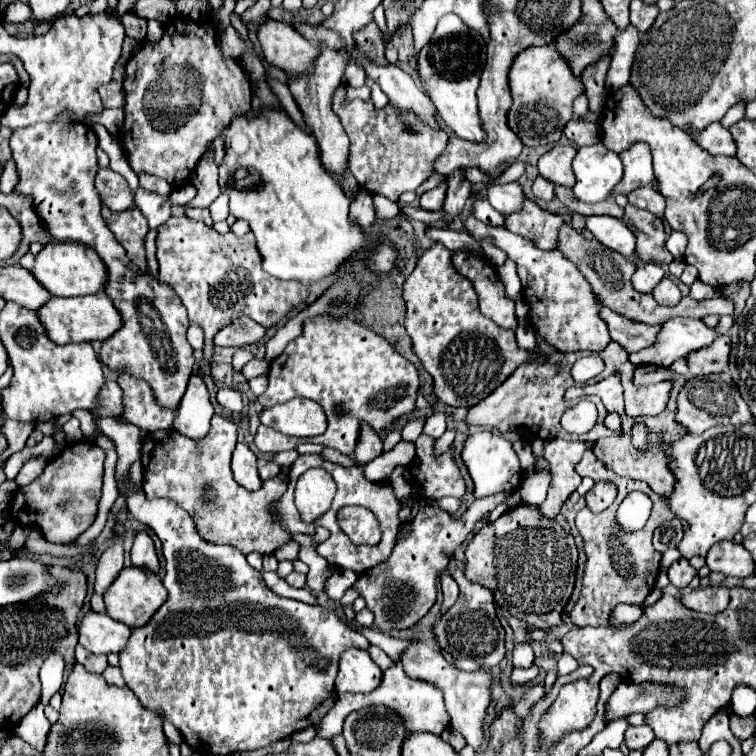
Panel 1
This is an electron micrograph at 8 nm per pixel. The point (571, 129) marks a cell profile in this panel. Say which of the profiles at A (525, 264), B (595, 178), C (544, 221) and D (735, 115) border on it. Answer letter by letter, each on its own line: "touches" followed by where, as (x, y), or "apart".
A: apart
B: touches (588, 145)
C: apart
D: apart

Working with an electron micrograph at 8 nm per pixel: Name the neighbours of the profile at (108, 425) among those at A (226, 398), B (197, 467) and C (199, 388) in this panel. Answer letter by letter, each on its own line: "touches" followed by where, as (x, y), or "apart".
A: apart
B: touches (140, 451)
C: apart

